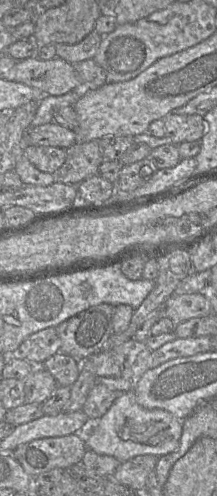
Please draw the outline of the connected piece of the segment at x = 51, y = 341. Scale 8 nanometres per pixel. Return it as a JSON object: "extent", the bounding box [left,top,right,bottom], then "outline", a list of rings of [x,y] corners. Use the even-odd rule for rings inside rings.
{"extent":[16,327,61,366],"outline":[[[48,327],[31,334],[25,339],[16,355],[35,366],[41,366],[47,359],[60,351],[61,339],[56,327]]]}

